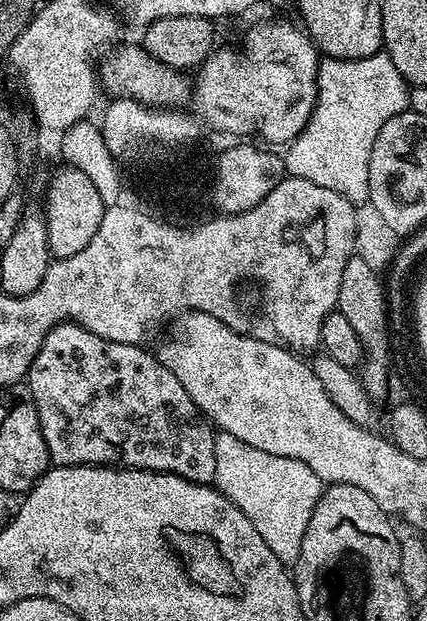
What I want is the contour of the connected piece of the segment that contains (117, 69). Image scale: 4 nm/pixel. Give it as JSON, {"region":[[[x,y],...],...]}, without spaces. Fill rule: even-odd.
{"region":[[[116,45],[97,66],[100,87],[106,93],[108,90],[112,99],[132,98],[133,101],[140,102],[142,106],[156,108],[186,107],[188,78],[186,73],[170,70],[165,64],[161,64],[153,56],[149,56],[149,52],[143,49],[142,45],[123,45]]]}

